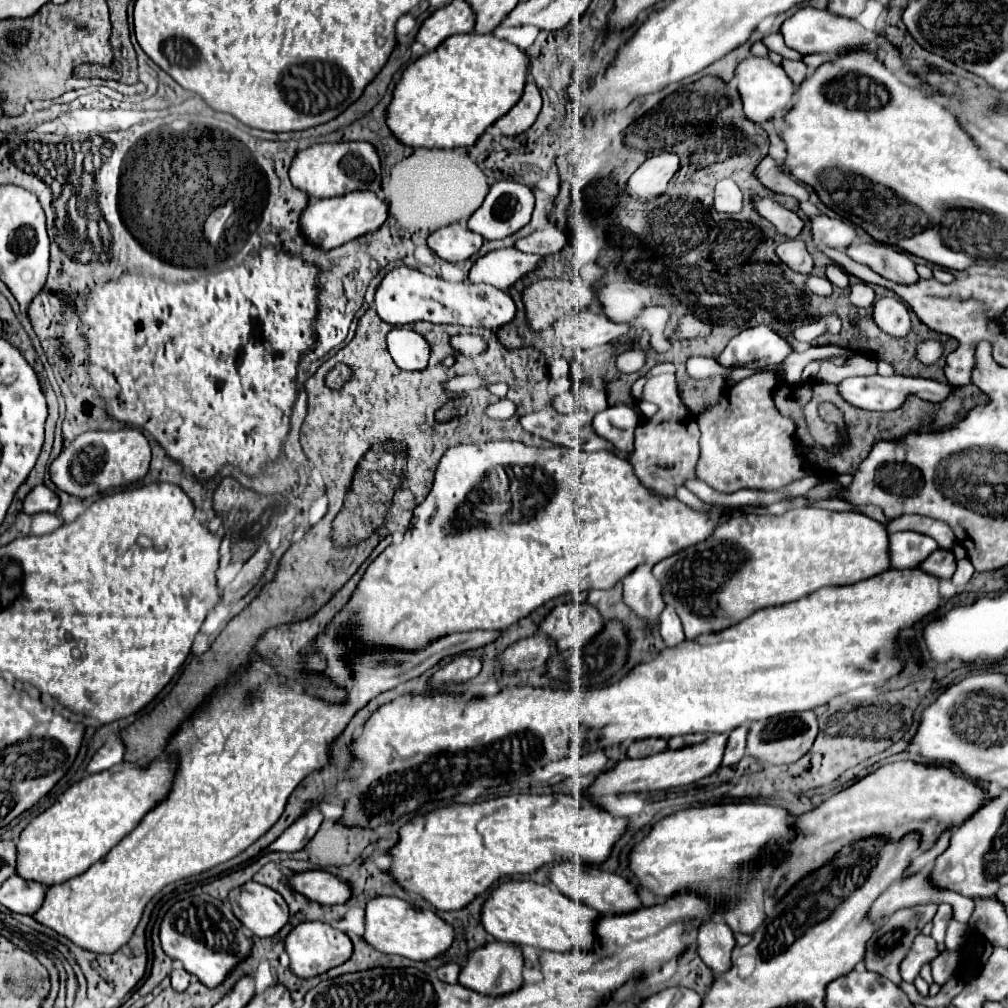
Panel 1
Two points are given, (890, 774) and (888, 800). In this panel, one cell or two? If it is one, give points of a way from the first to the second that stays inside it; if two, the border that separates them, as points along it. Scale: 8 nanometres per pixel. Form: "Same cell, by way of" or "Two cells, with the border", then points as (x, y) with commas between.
Same cell, by way of (888, 787)

